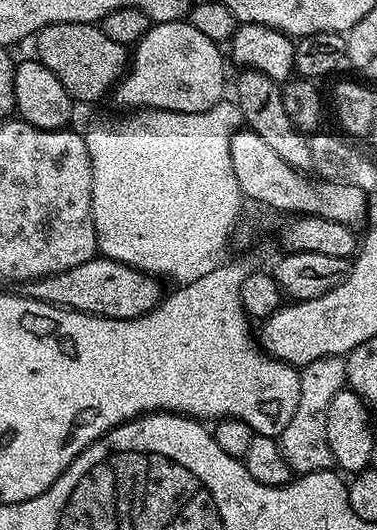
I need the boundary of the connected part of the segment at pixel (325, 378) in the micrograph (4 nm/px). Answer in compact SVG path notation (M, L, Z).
M329 356L316 362L301 365L300 402L296 402L296 414L292 414L292 422L284 426L280 437L280 447L288 462L291 473L328 472L335 467L332 450L328 446L326 433L326 415L328 406L332 406L332 398L340 394L346 387L346 362L343 357Z

